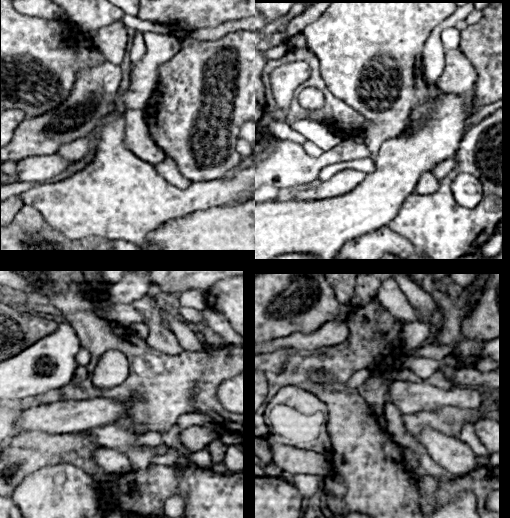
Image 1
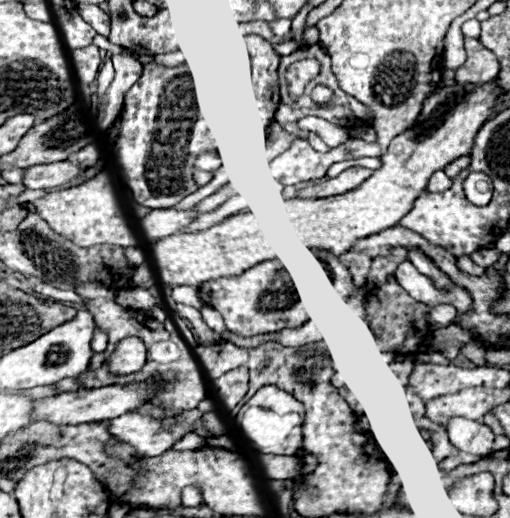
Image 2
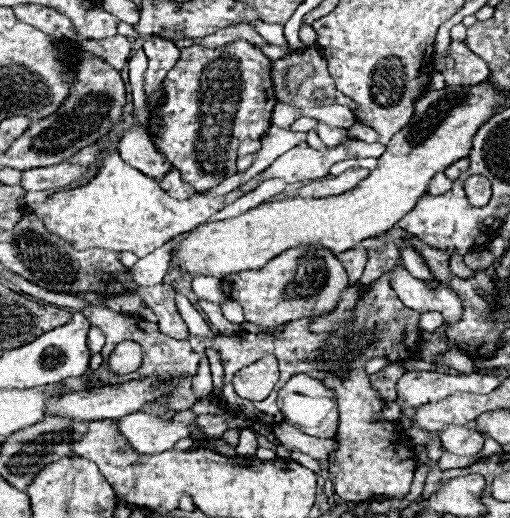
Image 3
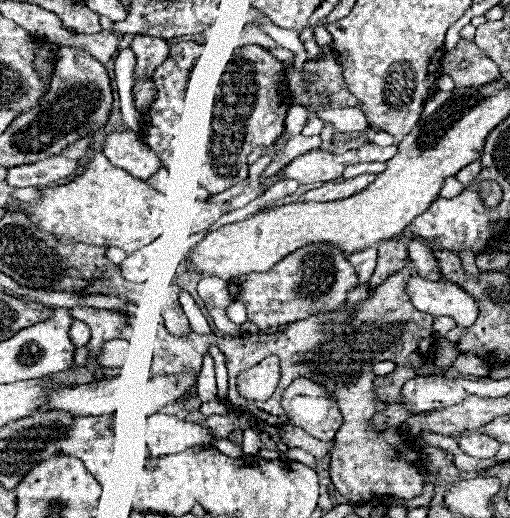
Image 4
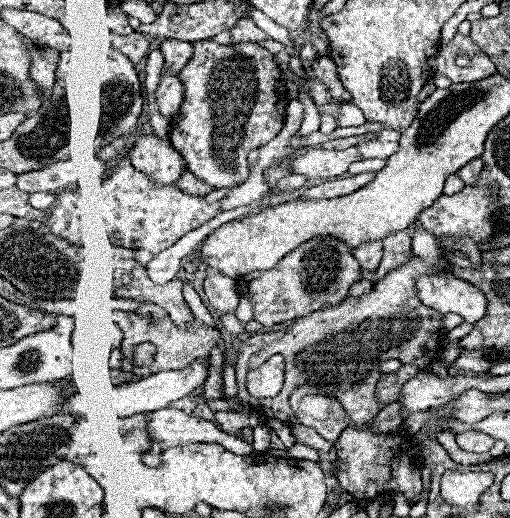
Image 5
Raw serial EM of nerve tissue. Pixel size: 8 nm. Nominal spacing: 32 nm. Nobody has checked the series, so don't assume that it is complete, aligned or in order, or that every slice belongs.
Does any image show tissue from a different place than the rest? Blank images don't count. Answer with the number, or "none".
none

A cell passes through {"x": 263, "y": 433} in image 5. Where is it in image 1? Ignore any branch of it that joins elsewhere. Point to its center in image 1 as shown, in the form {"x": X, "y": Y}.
{"x": 235, "y": 458}

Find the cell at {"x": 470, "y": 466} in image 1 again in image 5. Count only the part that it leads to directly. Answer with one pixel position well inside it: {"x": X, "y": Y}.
{"x": 477, "y": 443}

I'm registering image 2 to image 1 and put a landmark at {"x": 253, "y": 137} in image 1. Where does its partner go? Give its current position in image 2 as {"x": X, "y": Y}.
{"x": 213, "y": 164}

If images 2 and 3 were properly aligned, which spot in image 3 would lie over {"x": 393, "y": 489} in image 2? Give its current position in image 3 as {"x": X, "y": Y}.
{"x": 421, "y": 477}

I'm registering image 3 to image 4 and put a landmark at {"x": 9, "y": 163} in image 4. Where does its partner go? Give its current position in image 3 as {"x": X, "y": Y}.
{"x": 25, "y": 167}

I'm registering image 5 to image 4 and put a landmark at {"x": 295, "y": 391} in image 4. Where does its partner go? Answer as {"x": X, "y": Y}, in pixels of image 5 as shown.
{"x": 300, "y": 389}

